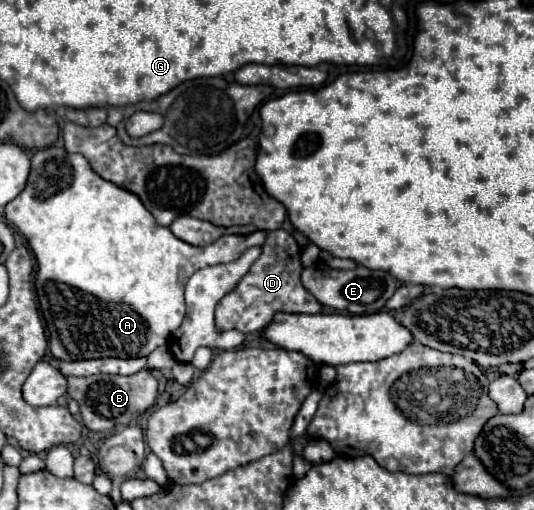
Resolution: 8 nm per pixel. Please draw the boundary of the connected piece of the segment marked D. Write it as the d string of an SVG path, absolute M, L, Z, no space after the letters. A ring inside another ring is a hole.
M275 229L267 233L267 239L263 243L261 257L253 263L249 273L237 283L235 289L225 293L225 297L219 301L215 309L215 321L219 331L237 329L241 333L255 333L263 329L273 313L319 313L321 305L317 299L305 291L305 287L299 281L301 275L301 249L295 243L295 239L285 229Z

